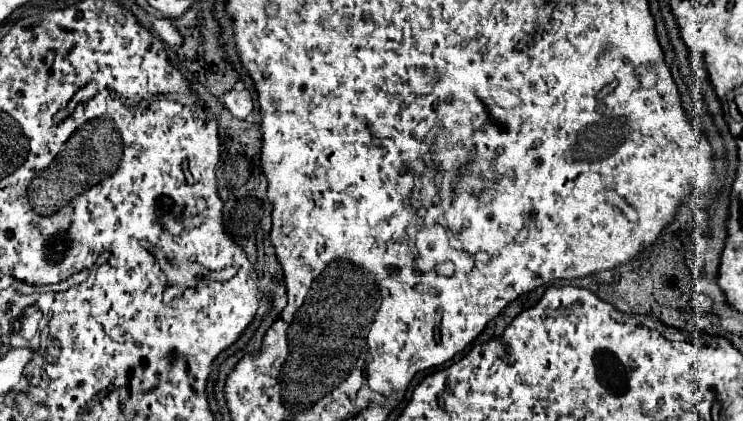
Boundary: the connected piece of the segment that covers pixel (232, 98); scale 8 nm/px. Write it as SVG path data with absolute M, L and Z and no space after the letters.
M248 89L224 93L224 105L226 105L226 109L228 109L234 117L238 117L238 119L244 119L244 117L254 109L252 95L250 95Z

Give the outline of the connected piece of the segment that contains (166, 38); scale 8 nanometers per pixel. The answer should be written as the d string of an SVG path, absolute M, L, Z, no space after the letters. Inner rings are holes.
M156 19L154 21L154 33L168 45L176 45L180 47L184 43L180 29L176 27L176 23L172 19Z

